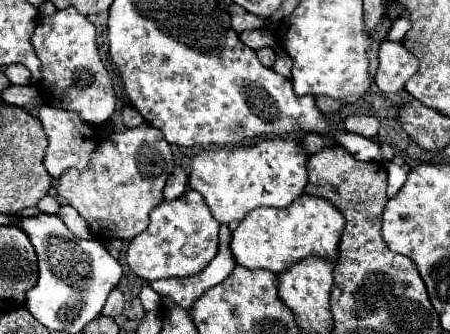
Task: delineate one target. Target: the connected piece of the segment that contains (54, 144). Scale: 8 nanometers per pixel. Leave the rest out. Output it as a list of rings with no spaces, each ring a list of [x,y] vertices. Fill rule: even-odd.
[[[42,105],[38,109],[38,119],[42,121],[44,131],[48,135],[48,149],[46,149],[46,157],[44,157],[44,167],[52,177],[60,177],[70,167],[74,167],[74,169],[88,167],[90,155],[92,155],[94,147],[98,145],[94,131],[92,131],[92,125],[84,123],[72,111],[54,109],[54,107],[48,107],[48,105]]]

